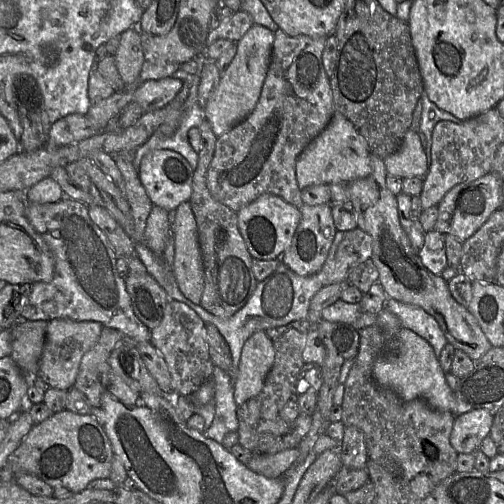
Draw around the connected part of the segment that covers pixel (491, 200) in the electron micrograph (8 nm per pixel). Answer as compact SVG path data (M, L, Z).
M490 172L470 183L461 183L451 188L441 199L434 230L442 234L451 234L464 242L472 236L500 208L502 202L502 180Z

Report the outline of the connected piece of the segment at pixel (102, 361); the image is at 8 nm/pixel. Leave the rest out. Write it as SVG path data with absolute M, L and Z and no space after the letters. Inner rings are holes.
M104 327L98 342L81 359L73 388L85 395L92 408L101 406L102 394L109 384L107 360L123 339L124 335L118 330Z

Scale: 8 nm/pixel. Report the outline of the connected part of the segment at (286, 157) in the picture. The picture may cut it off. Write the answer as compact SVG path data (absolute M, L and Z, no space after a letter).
M281 28L274 32L275 39L273 42L271 59L266 78L263 83L261 94L254 110L241 122L236 124L228 132L217 138L213 159L207 172L207 185L212 197L223 205L229 207L235 212L254 201L263 194L272 194L282 198L284 201L300 208L303 204L301 199L301 189L296 179L296 161L304 149L315 139L329 124L335 110L332 100L332 91L330 79L324 69L322 62L322 53L325 47L326 37L322 36L289 36Z

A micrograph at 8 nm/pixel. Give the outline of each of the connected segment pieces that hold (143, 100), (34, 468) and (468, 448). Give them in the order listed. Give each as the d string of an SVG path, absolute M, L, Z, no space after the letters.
M173 77L149 80L134 91L134 101L144 113L161 109L173 102L183 88L183 81Z
M63 410L33 426L13 452L9 466L13 475L31 474L52 488L63 487L75 494L85 490L93 480L108 478L113 458L108 436L94 416Z
M476 409L456 416L450 443L458 454L475 454L483 439L490 434L494 415L486 409Z

